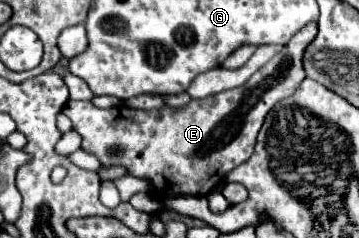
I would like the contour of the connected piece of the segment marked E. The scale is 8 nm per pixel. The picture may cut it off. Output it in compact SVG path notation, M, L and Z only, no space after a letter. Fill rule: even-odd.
M309 23L245 85L205 99L191 99L185 107L141 111L117 105L99 109L91 101L69 101L63 113L83 137L81 147L87 153L93 153L103 165L123 165L129 169L129 175L149 179L155 187L155 197L207 195L223 183L233 167L245 163L253 155L255 139L265 115L275 103L291 97L305 79L301 57L315 35L317 25ZM115 147L121 151L117 153Z

